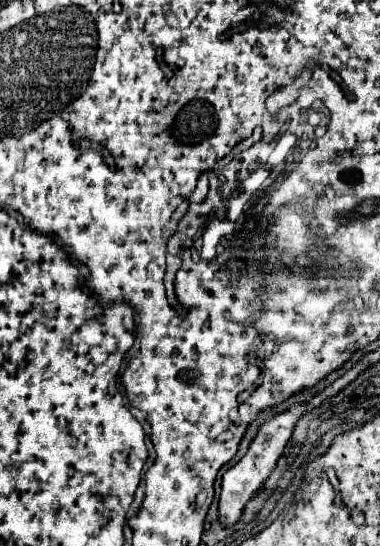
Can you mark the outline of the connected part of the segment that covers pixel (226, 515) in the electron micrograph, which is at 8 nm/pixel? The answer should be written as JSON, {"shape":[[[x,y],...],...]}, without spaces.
{"shape":[[[336,380],[332,386],[328,386],[326,390],[322,390],[318,396],[314,396],[314,398],[310,400],[310,404],[292,406],[288,412],[282,412],[282,414],[274,416],[270,422],[266,422],[266,424],[260,428],[258,436],[256,436],[254,442],[250,444],[248,454],[246,454],[236,466],[232,466],[232,468],[224,474],[224,480],[222,480],[222,494],[220,494],[220,502],[218,502],[218,520],[220,520],[222,526],[234,526],[234,524],[242,518],[242,512],[244,512],[246,502],[258,494],[258,490],[264,486],[268,474],[276,468],[276,462],[278,462],[278,458],[282,456],[284,446],[288,444],[288,440],[290,440],[290,436],[292,436],[292,432],[294,432],[298,420],[300,420],[304,414],[308,414],[308,412],[312,412],[314,408],[318,408],[324,400],[328,400],[328,398],[332,398],[332,396],[336,396],[336,394],[338,394],[338,380]]]}

